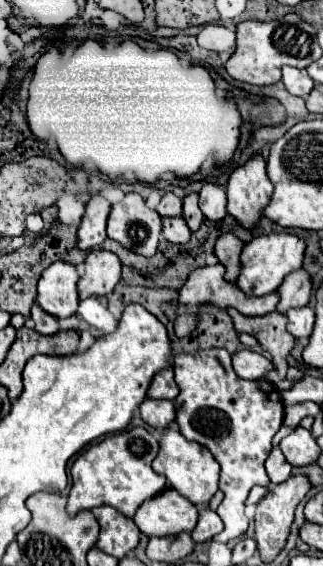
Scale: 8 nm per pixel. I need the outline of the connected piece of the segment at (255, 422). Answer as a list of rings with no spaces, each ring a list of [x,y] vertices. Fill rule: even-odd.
[[[203,349],[193,355],[179,353],[179,355],[175,355],[175,363],[173,363],[175,383],[179,385],[179,395],[175,399],[179,431],[183,433],[185,439],[207,447],[221,465],[219,489],[223,491],[225,499],[219,505],[217,515],[223,519],[225,529],[213,537],[213,541],[219,541],[219,543],[239,539],[247,531],[249,519],[245,515],[245,501],[247,501],[247,495],[253,485],[269,485],[271,483],[265,473],[265,459],[271,451],[271,439],[283,423],[283,403],[281,403],[279,391],[273,383],[241,379],[233,371],[227,373],[223,365],[231,365],[231,357],[229,357],[229,353],[223,353],[219,349]]]

